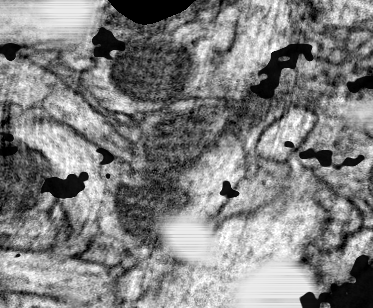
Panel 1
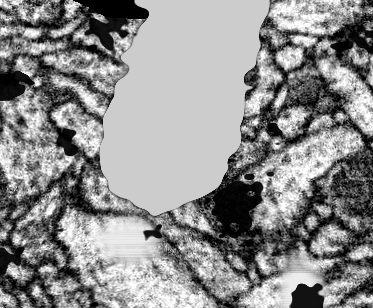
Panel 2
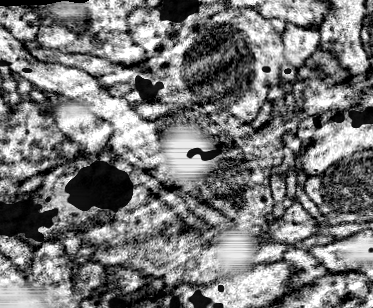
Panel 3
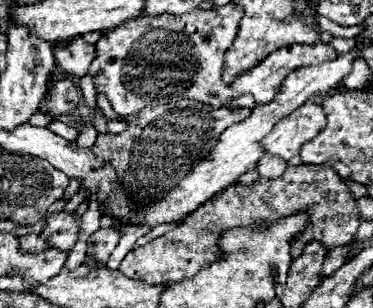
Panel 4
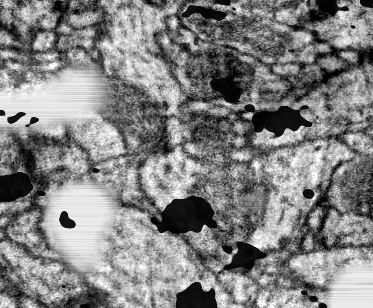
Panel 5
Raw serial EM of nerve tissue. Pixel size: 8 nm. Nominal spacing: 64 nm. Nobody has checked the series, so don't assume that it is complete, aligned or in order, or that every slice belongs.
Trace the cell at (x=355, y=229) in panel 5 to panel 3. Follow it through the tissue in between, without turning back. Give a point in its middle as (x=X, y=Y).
(x=298, y=224)

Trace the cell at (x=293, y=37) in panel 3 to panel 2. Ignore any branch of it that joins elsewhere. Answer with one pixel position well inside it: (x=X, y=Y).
(x=289, y=58)

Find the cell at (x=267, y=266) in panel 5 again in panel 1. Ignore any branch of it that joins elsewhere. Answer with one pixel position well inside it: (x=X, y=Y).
(x=100, y=253)

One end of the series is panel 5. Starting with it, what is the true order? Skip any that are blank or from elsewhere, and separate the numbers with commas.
5, 1, 2, 4, 3

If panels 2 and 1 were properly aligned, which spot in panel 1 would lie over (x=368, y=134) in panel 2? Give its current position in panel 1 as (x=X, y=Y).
(x=0, y=119)

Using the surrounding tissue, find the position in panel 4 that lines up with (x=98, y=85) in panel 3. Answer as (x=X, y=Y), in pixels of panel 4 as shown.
(x=283, y=84)

